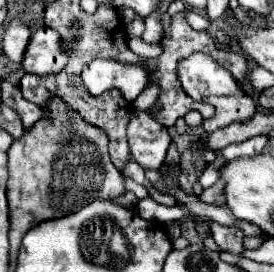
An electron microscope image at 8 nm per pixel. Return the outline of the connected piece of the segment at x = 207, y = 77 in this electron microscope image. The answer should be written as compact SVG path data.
M191 55L183 61L179 61L179 69L177 69L179 81L185 89L185 93L195 99L195 101L203 101L203 103L211 103L215 107L215 115L207 121L203 121L203 129L207 133L213 133L217 129L223 129L231 123L243 123L243 119L251 119L253 113L257 113L257 105L253 101L253 97L249 97L233 79L233 75L221 67L219 63L215 63L209 55Z

